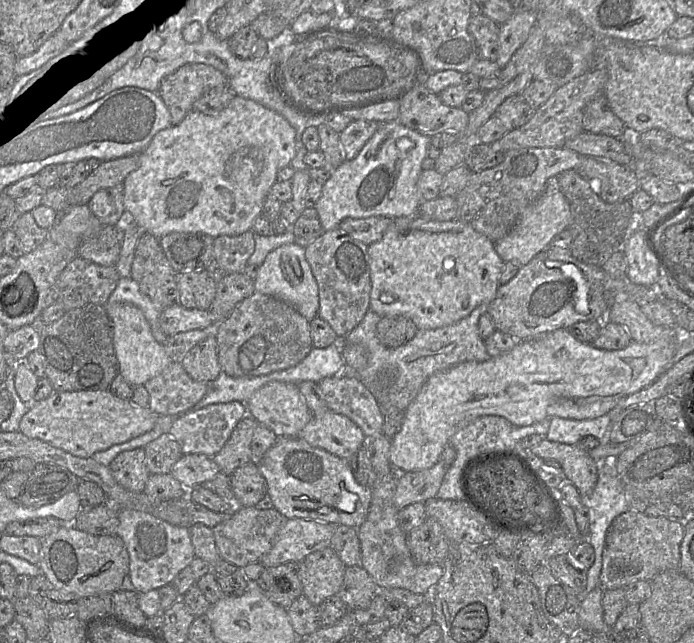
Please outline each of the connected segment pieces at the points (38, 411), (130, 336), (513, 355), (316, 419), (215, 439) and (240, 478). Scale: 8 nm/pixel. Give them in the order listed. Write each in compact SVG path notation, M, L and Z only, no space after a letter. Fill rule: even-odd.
M109 390L55 392L48 398L33 401L29 411L22 417L19 431L32 439L39 439L74 456L88 458L94 453L106 450L113 445L121 444L152 430L159 416L149 407L142 408L132 402L111 394Z
M126 303L104 305L114 326L114 349L119 364L119 374L133 387L144 384L161 373L171 362L164 345L154 338L143 312Z
M567 329L537 334L496 357L483 362L468 361L429 377L405 411L401 429L391 440L389 460L397 472L415 472L434 466L449 439L475 419L495 415L518 427L529 426L545 418L594 419L610 412L618 401L640 391L673 365L677 341L645 344L631 341L621 350L601 350L577 340Z
M331 410L313 413L299 433L312 447L323 449L342 459L350 459L364 443L364 433L349 418Z
M241 402L212 404L177 416L168 433L177 441L183 454L214 456L223 448L236 425L246 415L247 406Z
M246 463L237 468L229 477L236 497L236 504L242 507L257 507L268 494L267 482L257 464Z

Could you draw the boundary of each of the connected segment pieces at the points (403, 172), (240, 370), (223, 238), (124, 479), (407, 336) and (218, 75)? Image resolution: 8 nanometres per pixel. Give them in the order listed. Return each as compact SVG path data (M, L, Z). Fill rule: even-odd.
M398 121L380 123L358 155L333 169L331 177L323 184L322 194L315 205L323 230L337 229L345 218L383 216L393 219L415 215L422 202L416 184L422 171L422 161L427 157L429 139L430 137L407 128Z
M255 292L213 329L222 371L231 377L258 377L299 364L313 349L310 322L289 303Z
M252 229L238 236L221 235L214 240L214 259L226 273L243 272L254 250Z
M144 448L120 452L109 464L115 480L131 492L144 492L150 471Z
M402 315L381 317L376 326L378 340L389 348L404 345L415 336L417 331L415 323Z
M189 63L164 77L157 93L169 110L171 124L177 125L197 100L217 86L227 86L227 78L221 71L203 63Z

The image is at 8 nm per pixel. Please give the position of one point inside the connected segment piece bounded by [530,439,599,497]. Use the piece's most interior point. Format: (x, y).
(579, 468)

